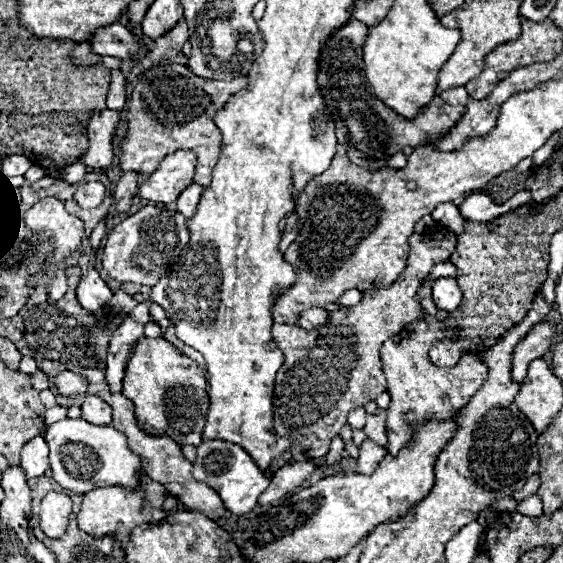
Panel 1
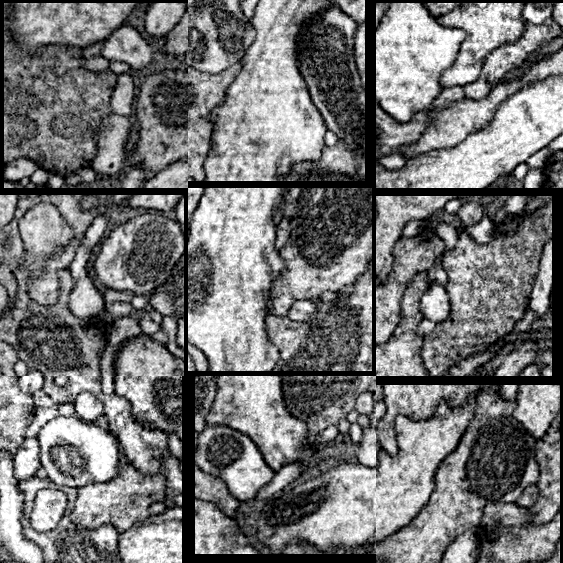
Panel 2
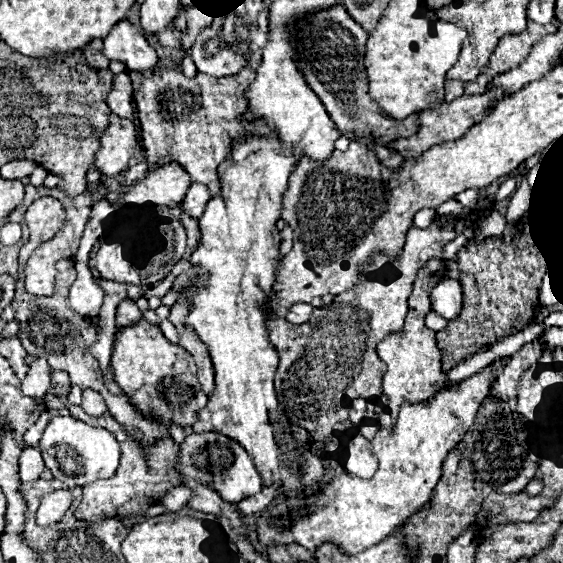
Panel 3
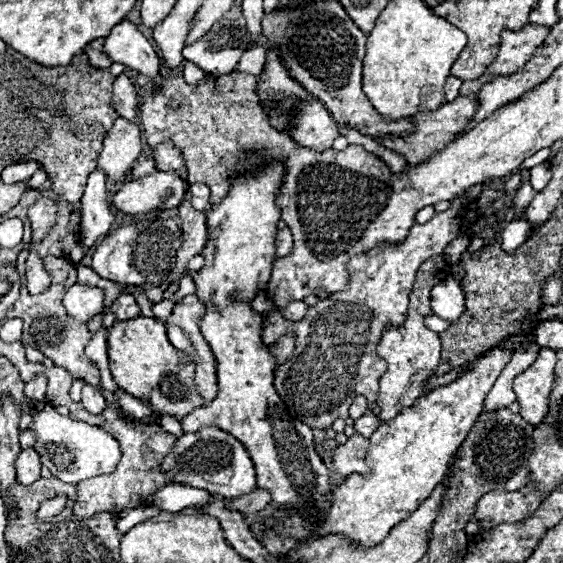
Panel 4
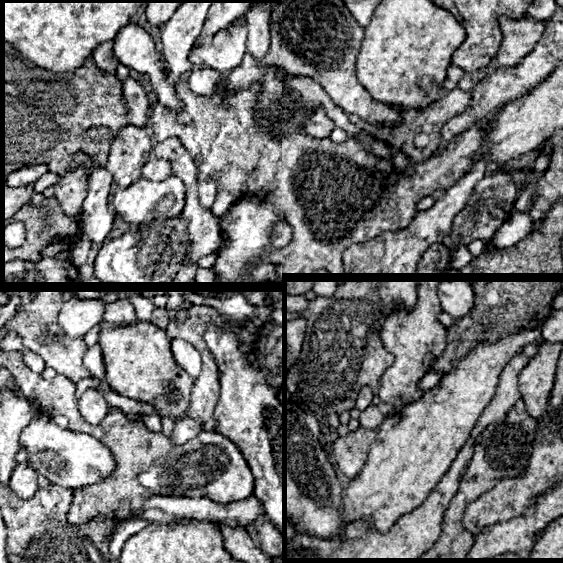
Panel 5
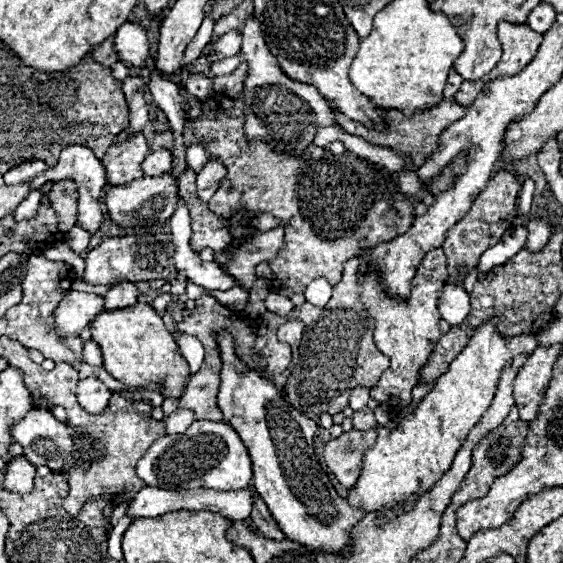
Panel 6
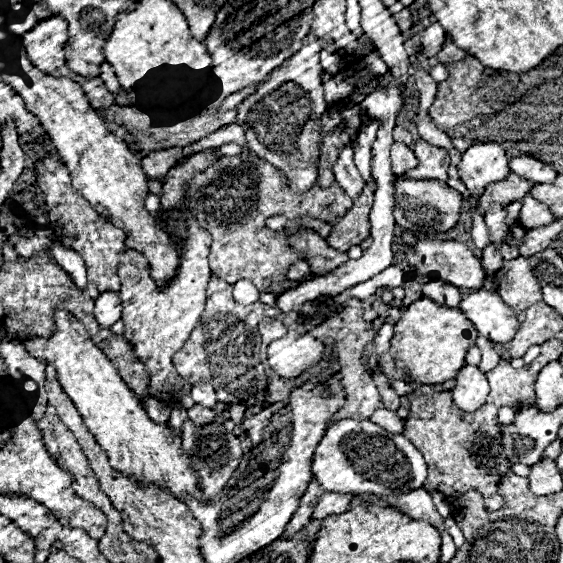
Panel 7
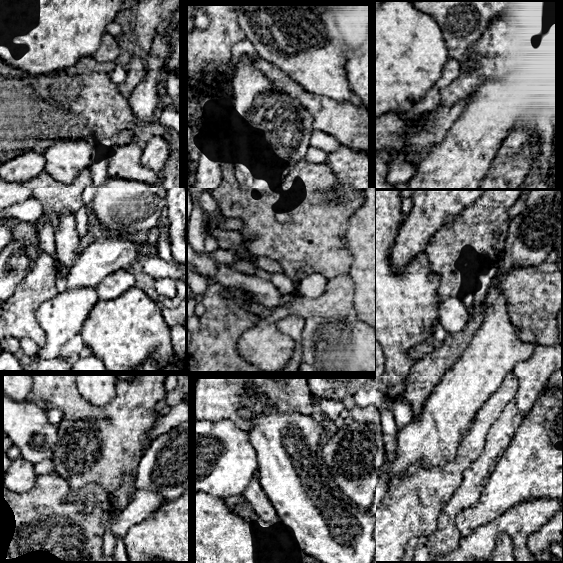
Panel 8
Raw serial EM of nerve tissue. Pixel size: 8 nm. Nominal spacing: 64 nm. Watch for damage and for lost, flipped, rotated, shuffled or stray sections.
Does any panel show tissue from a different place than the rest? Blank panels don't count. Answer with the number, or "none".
none

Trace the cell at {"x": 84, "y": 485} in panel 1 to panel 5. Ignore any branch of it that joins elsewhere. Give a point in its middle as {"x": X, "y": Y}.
{"x": 69, "y": 459}

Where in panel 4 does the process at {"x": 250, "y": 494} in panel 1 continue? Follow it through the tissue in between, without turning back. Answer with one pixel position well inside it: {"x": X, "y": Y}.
{"x": 212, "y": 460}

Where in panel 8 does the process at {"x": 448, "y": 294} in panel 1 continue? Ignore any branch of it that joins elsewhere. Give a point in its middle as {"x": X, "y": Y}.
{"x": 454, "y": 315}

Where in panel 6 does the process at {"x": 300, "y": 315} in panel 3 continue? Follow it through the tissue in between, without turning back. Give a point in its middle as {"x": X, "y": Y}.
{"x": 275, "y": 303}

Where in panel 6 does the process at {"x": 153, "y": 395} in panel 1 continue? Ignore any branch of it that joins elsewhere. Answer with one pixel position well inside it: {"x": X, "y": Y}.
{"x": 137, "y": 348}

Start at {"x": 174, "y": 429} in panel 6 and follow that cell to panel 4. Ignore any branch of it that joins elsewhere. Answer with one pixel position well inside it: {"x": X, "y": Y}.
{"x": 242, "y": 231}

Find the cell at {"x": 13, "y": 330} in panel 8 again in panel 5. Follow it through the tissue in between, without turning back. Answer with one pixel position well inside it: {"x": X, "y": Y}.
{"x": 38, "y": 323}

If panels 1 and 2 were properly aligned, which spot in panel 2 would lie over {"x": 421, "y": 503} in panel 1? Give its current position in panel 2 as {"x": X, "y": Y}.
{"x": 418, "y": 512}

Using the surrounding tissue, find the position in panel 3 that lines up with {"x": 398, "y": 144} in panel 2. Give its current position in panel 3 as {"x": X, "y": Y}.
{"x": 399, "y": 141}

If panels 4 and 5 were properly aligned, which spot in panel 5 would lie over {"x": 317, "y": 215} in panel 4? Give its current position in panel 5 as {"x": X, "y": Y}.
{"x": 317, "y": 206}

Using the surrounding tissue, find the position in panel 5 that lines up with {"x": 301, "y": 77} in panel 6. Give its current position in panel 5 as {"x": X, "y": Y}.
{"x": 301, "y": 68}

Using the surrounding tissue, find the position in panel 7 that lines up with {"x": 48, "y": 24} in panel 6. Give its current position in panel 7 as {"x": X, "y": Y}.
{"x": 514, "y": 24}

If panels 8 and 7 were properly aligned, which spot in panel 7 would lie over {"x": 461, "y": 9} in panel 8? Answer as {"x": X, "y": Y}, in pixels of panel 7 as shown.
{"x": 93, "y": 8}

